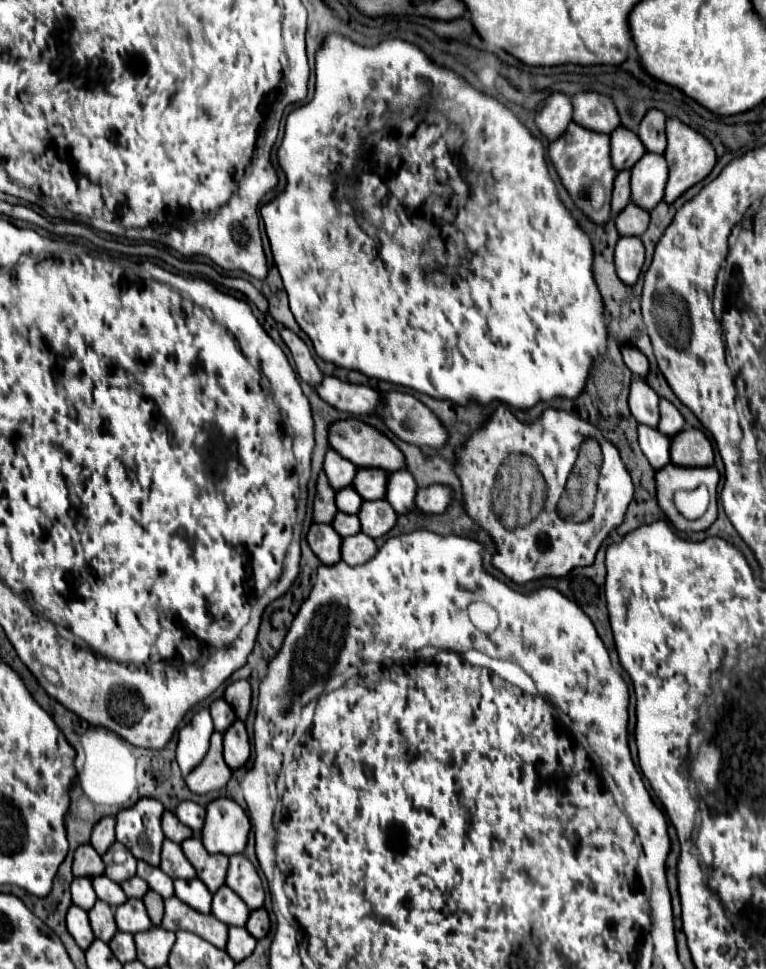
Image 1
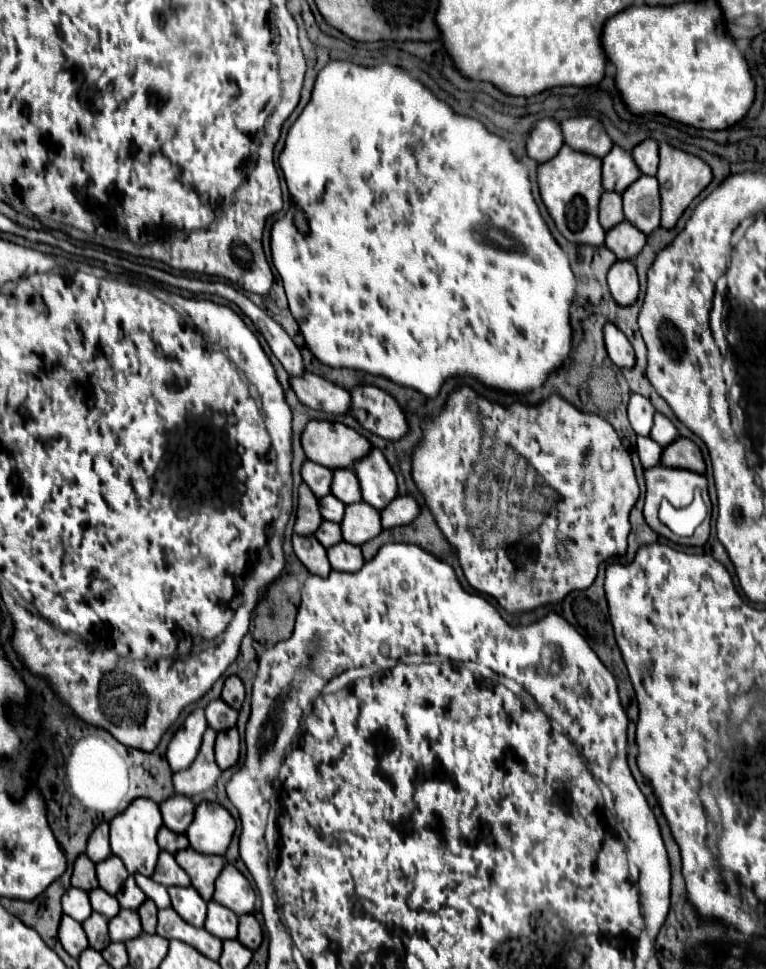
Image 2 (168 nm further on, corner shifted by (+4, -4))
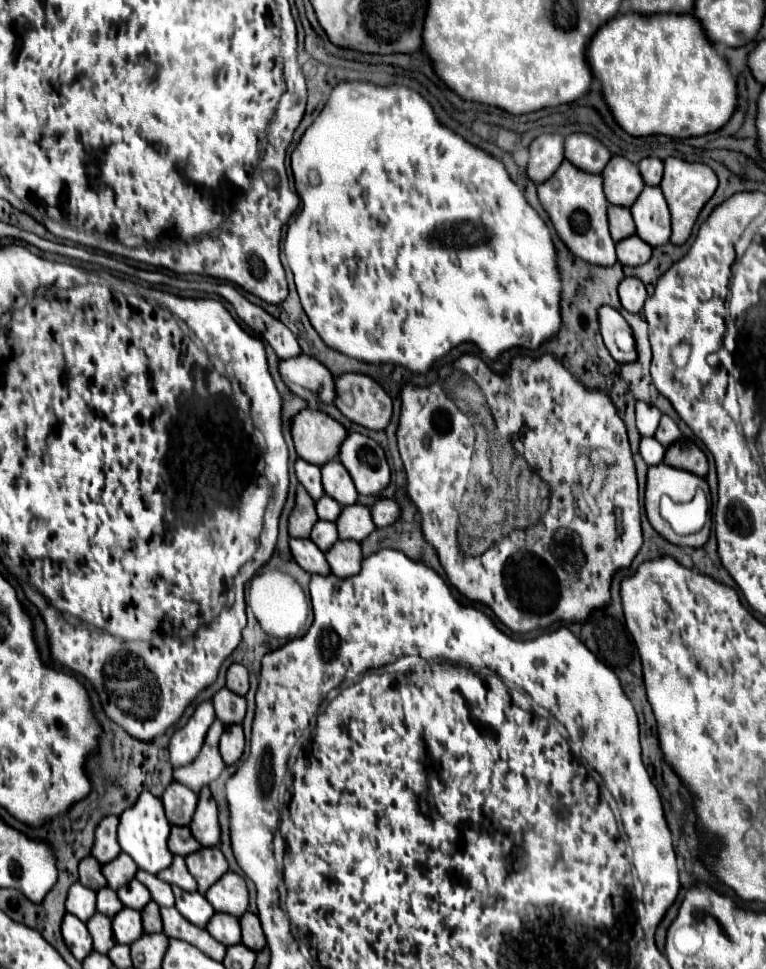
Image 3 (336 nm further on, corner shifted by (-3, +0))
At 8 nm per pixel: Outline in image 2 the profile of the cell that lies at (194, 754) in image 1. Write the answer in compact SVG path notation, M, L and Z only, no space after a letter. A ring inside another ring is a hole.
M195 708L167 746L167 762L173 772L189 768L189 764L195 760L205 728L207 720L203 708Z

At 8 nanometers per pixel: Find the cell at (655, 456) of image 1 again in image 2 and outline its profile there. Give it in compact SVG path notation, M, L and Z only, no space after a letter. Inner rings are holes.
M637 436L637 454L639 454L643 468L653 468L661 460L661 446L657 442L653 442L651 438Z

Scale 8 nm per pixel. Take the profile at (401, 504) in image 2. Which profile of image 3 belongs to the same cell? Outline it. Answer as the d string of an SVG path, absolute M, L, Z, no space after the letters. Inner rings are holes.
M380 498L372 506L372 518L378 528L386 528L388 524L394 524L396 516L400 516L400 512L402 512L400 504L390 498Z

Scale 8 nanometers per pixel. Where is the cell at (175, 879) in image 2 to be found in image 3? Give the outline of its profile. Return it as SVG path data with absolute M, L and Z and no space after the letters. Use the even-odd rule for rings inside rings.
M174 856L172 866L168 866L166 870L162 870L162 872L158 874L158 878L164 880L164 882L168 882L168 884L176 884L176 886L180 886L180 888L186 890L186 892L196 892L196 880L194 880L194 876L188 872L188 868L186 868L182 856Z

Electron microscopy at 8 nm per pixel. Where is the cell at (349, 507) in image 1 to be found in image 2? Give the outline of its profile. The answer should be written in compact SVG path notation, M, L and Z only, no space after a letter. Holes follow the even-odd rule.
M329 494L329 496L319 500L319 512L321 512L323 520L339 524L343 520L343 514L345 514L345 504L339 504L339 500L333 494Z

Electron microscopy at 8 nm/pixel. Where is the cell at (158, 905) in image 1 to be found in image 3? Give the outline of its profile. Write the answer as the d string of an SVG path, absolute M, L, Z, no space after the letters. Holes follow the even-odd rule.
M150 900L146 904L146 908L142 910L142 924L144 924L144 932L162 932L162 920L160 920L160 908L154 900Z

